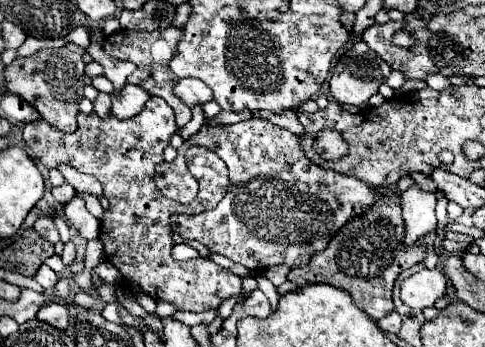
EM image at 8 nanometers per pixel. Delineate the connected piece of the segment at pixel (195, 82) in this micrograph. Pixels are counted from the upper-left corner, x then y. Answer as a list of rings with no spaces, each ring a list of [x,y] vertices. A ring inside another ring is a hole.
[[[192,76],[182,78],[182,80],[176,84],[174,94],[176,94],[178,98],[182,98],[182,100],[184,100],[186,104],[190,104],[190,106],[196,106],[196,104],[202,106],[202,104],[210,102],[212,96],[214,96],[208,84],[204,84],[204,82],[198,80],[198,78],[192,78]]]

